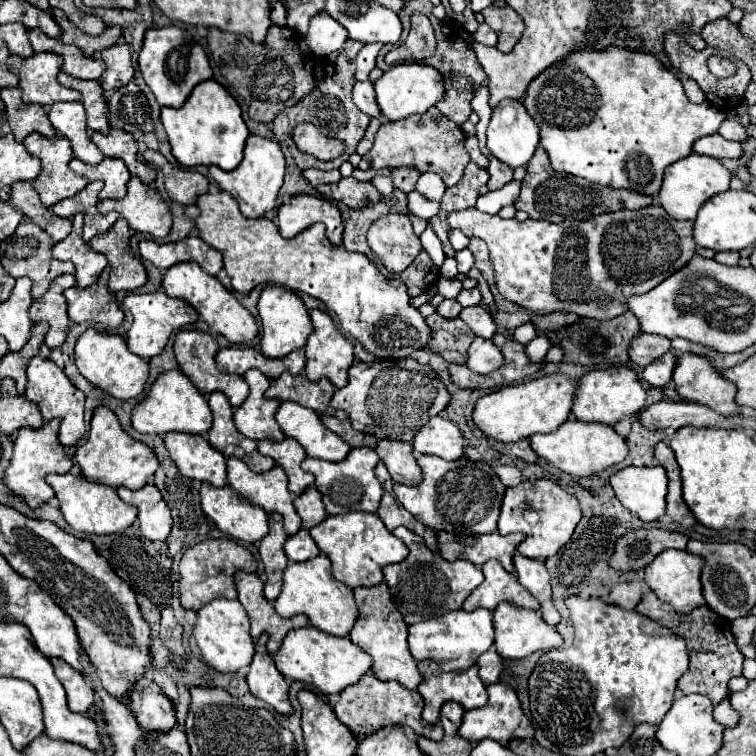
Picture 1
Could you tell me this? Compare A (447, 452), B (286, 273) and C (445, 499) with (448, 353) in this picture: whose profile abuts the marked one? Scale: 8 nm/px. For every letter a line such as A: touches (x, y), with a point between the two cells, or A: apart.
A: apart
B: touches (430, 331)
C: apart

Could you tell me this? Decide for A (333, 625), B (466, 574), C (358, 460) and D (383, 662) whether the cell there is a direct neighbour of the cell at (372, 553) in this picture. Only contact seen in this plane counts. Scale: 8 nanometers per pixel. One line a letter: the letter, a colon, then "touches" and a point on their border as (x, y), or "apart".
A: touches (333, 573)
B: touches (396, 562)
C: touches (351, 511)
D: touches (369, 586)

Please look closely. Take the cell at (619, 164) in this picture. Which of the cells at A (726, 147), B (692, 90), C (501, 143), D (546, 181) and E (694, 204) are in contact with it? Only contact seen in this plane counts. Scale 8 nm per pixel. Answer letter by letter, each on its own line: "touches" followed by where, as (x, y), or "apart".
A: touches (701, 137)
B: touches (687, 96)
C: touches (533, 120)
D: touches (590, 180)
E: touches (668, 166)

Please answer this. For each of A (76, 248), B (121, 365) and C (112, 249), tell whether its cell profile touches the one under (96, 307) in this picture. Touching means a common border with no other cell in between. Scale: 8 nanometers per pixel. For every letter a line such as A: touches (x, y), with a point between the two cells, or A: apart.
A: touches (94, 282)
B: touches (98, 328)
C: touches (108, 280)

